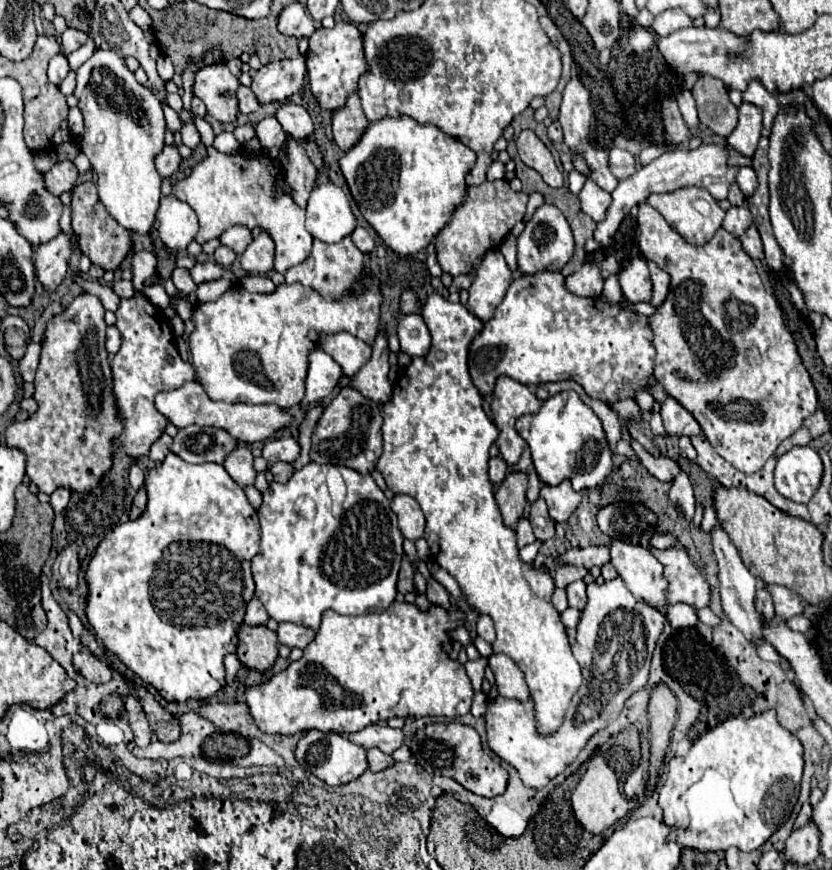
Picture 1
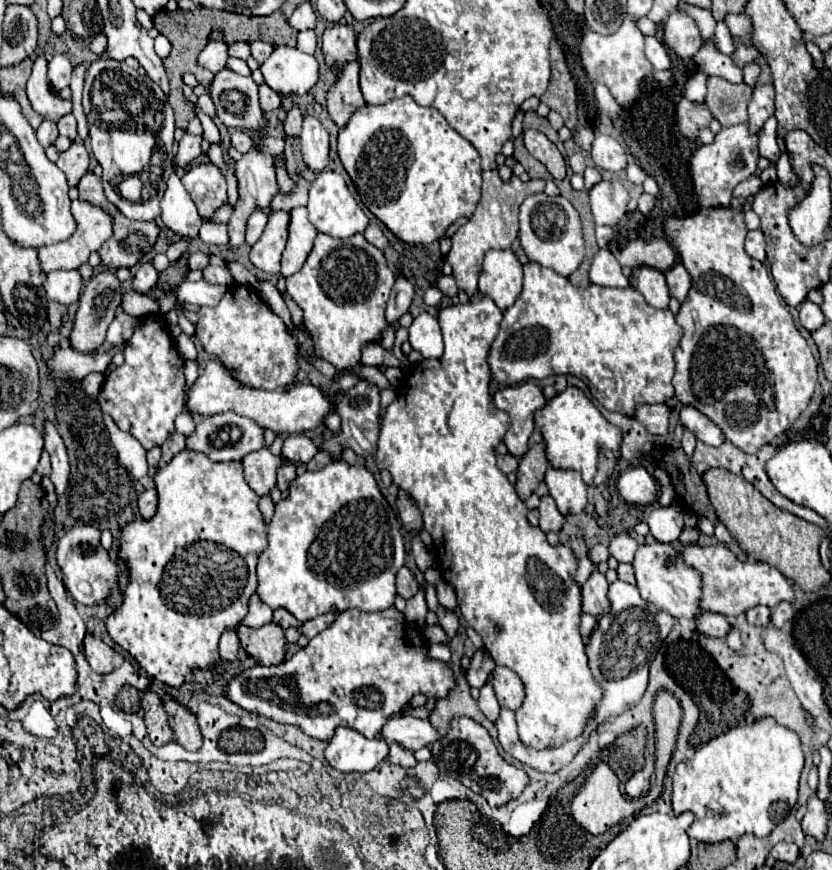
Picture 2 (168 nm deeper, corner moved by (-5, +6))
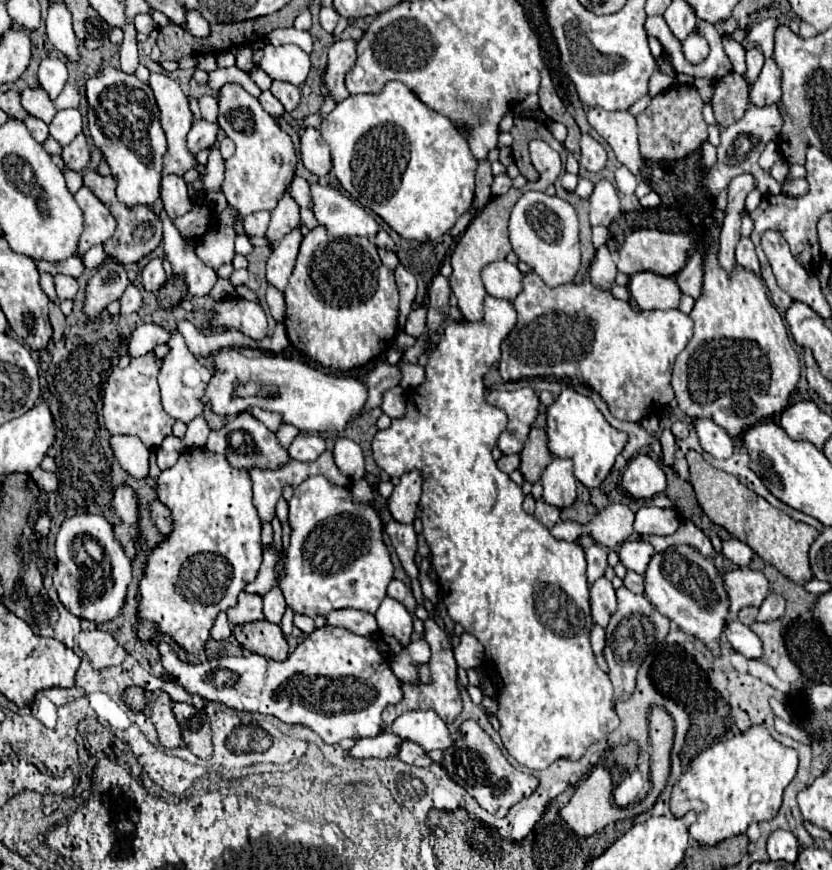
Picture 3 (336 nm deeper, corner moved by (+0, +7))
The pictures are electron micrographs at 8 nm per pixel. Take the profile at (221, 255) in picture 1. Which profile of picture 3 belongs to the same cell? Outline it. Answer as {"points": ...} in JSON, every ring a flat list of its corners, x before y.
{"points":[[238,84,222,86,218,104,218,124,236,144,234,156,226,160,226,176,222,184,222,192,228,204,232,204,242,216,258,210,274,210,294,178,296,148,292,138,260,106,260,102]]}

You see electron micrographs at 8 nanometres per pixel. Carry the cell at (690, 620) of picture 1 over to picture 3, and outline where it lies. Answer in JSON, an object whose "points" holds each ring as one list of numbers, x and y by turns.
{"points":[[728,622,724,634,736,652,744,654,746,658,754,658,754,660,762,658,762,642,748,626,740,622]]}

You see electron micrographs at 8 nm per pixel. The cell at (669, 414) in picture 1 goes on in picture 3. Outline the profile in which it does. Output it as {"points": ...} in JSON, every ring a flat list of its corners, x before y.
{"points":[[706,418,696,420,694,428,698,432,700,446,714,458,722,460,722,458,730,458,734,454,734,442,732,442,730,434,724,428,720,428,718,424,714,424,712,420,706,420]]}

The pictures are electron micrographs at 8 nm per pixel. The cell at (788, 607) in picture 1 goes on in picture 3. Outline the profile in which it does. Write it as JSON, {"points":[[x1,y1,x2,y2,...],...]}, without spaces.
{"points":[[736,568,728,574,722,574,724,586,730,598,730,616,734,618,744,606,760,606,762,600,770,594,770,584,766,576,758,570]]}

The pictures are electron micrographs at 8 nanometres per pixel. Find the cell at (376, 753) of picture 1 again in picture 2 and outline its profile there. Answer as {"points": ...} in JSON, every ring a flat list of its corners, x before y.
{"points":[[389,743,389,755,387,755,387,761,395,763,395,765,401,765,401,767,413,767,417,761,413,757,413,751,401,747,399,743]]}

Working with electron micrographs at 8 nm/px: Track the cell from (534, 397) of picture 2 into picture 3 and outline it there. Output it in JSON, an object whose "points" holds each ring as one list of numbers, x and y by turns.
{"points":[[520,388,512,392,492,390,486,400,508,414,508,426,498,438,498,448,502,454,518,454,528,440,528,430,540,412,538,394,532,388]]}

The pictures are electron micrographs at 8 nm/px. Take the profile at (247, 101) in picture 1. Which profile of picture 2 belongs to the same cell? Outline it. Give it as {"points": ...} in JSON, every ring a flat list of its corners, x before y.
{"points":[[265,83,259,85,259,101,261,101,261,109,263,111,273,111,273,109,281,107,279,95,269,85,265,85]]}

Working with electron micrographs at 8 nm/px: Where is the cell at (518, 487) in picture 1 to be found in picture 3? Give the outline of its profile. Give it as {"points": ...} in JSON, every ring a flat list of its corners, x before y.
{"points":[[532,428,530,438,524,444,524,450,520,452,522,464,520,470,528,482,538,482,544,468,550,464,554,458,552,452,548,450,548,436,544,428]]}

